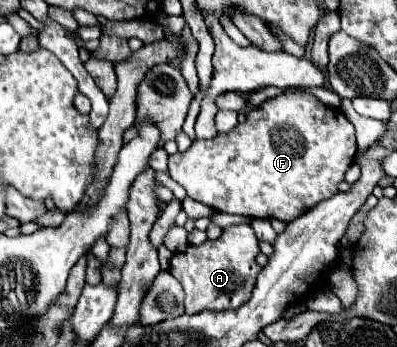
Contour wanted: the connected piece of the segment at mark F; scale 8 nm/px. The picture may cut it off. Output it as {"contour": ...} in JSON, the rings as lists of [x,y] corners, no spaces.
{"contour":[[[296,88],[262,102],[258,108],[252,108],[246,122],[238,124],[228,134],[218,134],[212,140],[196,140],[188,152],[168,156],[168,170],[172,180],[176,180],[190,198],[218,212],[292,222],[320,200],[338,192],[336,186],[344,180],[344,172],[352,164],[356,150],[354,126],[342,110],[324,106],[306,88]]]}

